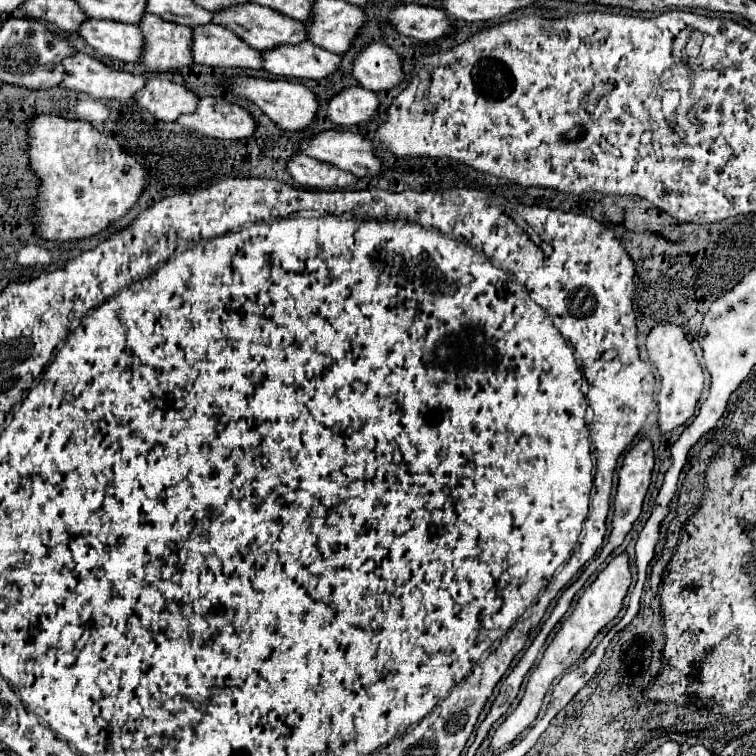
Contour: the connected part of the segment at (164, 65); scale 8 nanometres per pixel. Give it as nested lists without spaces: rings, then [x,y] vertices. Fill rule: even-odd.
[[[144,14],[140,24],[144,34],[140,64],[152,72],[182,70],[192,64],[190,26],[166,22],[154,14]]]

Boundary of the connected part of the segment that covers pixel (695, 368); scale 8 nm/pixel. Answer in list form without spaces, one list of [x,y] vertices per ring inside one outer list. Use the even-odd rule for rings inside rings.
[[[658,324],[652,328],[646,340],[648,360],[658,368],[660,374],[660,392],[658,392],[658,424],[662,432],[670,432],[682,424],[688,422],[688,418],[694,414],[694,408],[698,404],[698,398],[702,394],[704,378],[702,368],[696,360],[696,354],[686,340],[684,332],[676,324]]]

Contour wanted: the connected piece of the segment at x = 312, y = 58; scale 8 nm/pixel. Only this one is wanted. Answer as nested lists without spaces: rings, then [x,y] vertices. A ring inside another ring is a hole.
[[[306,40],[300,44],[280,44],[272,50],[262,50],[260,54],[264,70],[290,78],[320,80],[334,72],[340,64],[340,56],[322,50]]]

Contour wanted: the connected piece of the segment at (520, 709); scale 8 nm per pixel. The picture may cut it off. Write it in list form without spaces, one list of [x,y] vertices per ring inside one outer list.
[[[620,554],[616,556],[598,576],[596,580],[584,590],[584,594],[580,596],[574,612],[570,614],[570,618],[566,618],[560,626],[560,630],[554,634],[552,642],[548,644],[540,664],[532,670],[530,678],[528,678],[528,684],[526,684],[526,690],[524,690],[524,696],[520,698],[518,706],[504,718],[504,722],[496,728],[492,740],[490,740],[490,748],[492,750],[500,750],[504,748],[506,744],[510,744],[524,728],[530,726],[530,722],[536,718],[538,710],[540,710],[540,704],[542,704],[542,698],[548,690],[548,686],[552,684],[554,678],[558,678],[562,672],[566,672],[572,664],[576,664],[582,656],[582,652],[590,646],[590,642],[594,640],[594,636],[608,624],[616,618],[616,614],[620,612],[622,608],[622,600],[628,592],[632,584],[632,578],[630,578],[630,566],[628,566],[628,556],[626,554]]]

